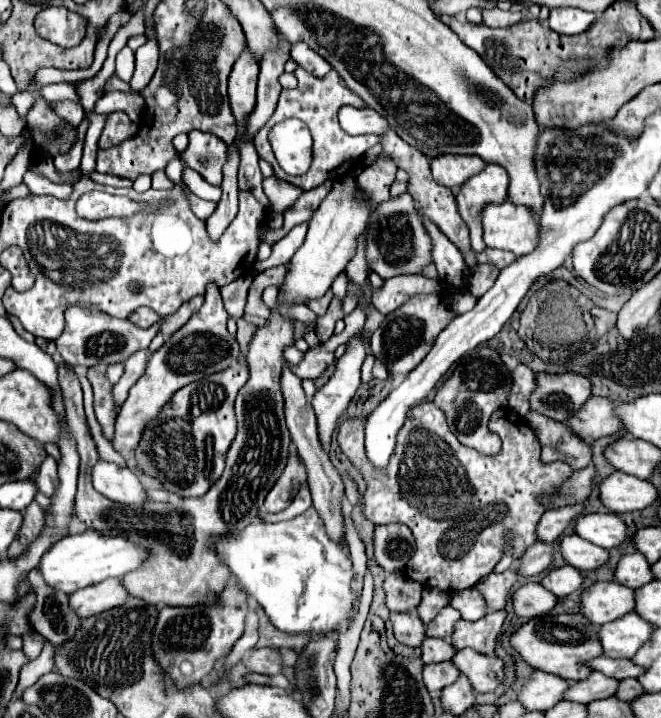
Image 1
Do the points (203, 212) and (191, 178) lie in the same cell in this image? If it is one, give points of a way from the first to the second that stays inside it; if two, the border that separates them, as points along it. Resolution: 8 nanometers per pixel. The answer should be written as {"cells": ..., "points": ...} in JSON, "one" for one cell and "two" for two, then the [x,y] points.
{"cells":"two","points":[[185,185],[190,189],[192,193],[198,196],[198,198],[201,198],[203,201],[212,201],[217,203]]}

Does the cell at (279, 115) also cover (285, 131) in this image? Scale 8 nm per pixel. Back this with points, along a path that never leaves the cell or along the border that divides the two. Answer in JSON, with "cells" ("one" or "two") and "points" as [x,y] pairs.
{"cells":"two","points":[[312,161],[312,135],[310,129],[301,120],[295,118],[284,120],[283,122],[276,124],[272,128],[272,130],[270,130],[269,133]]}

